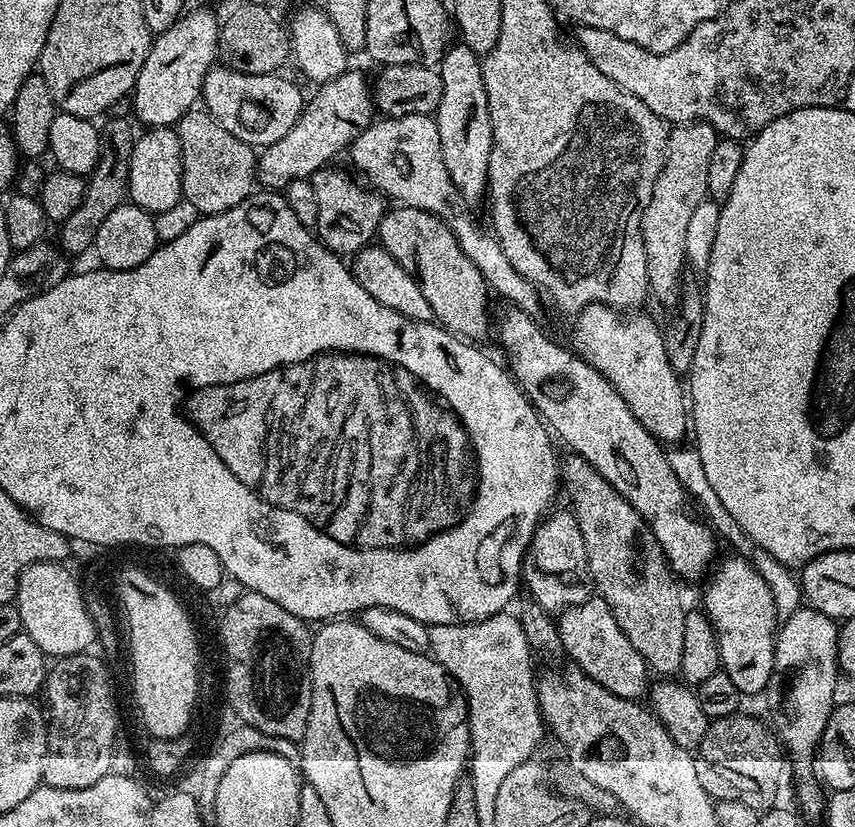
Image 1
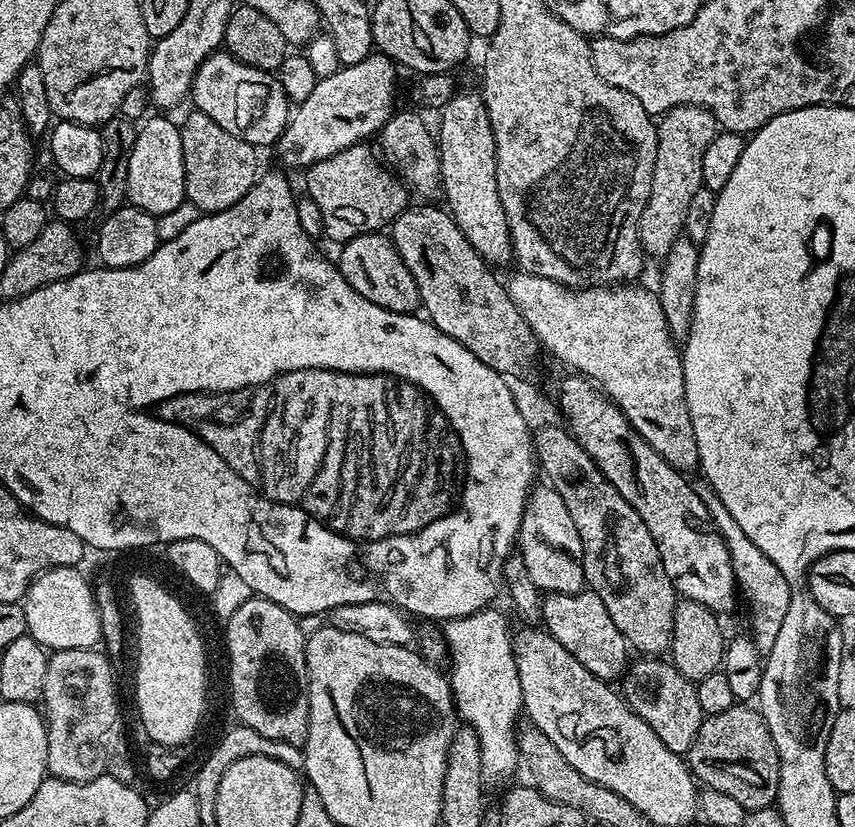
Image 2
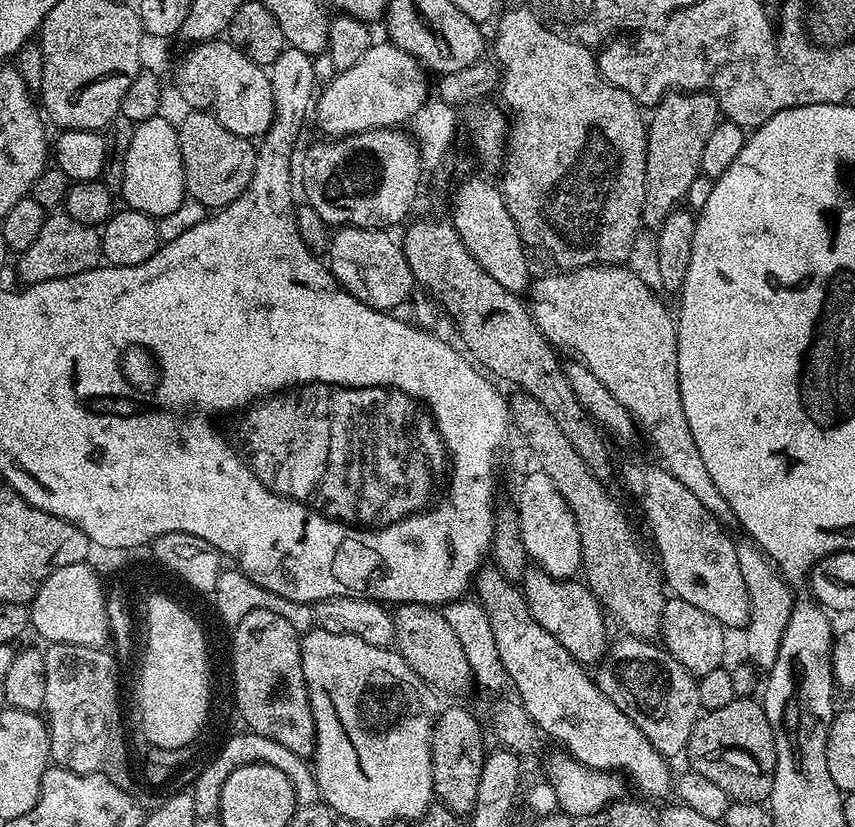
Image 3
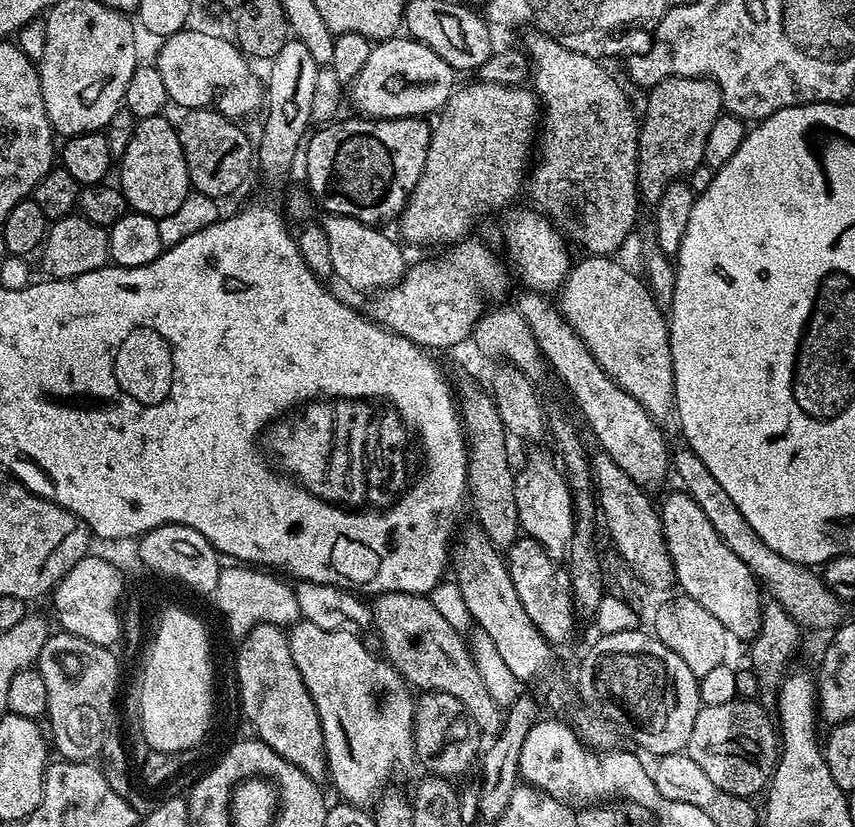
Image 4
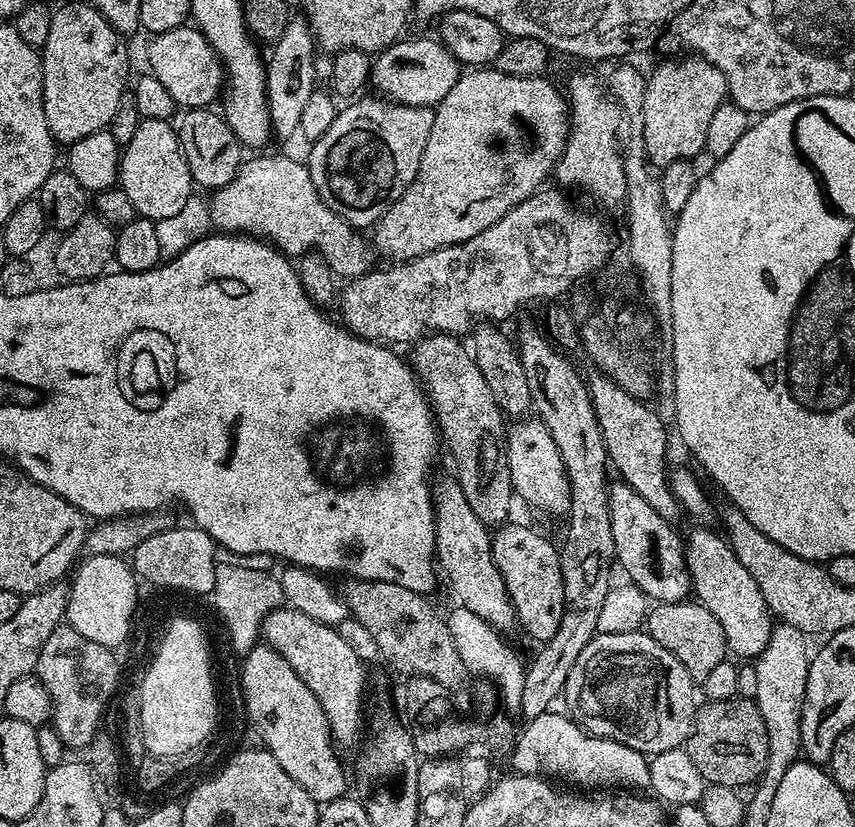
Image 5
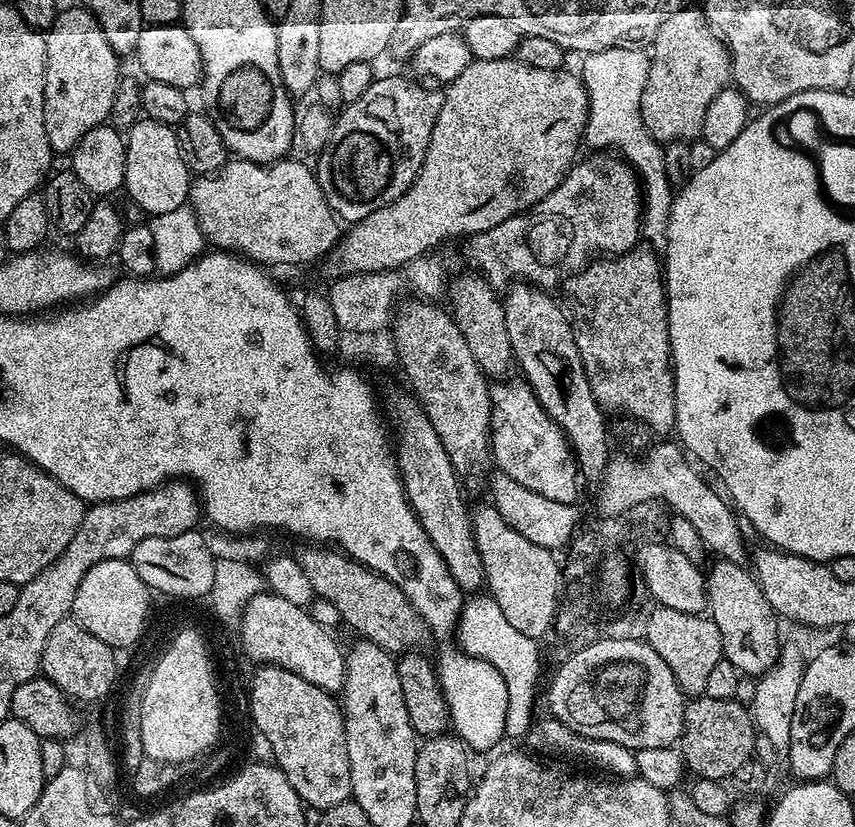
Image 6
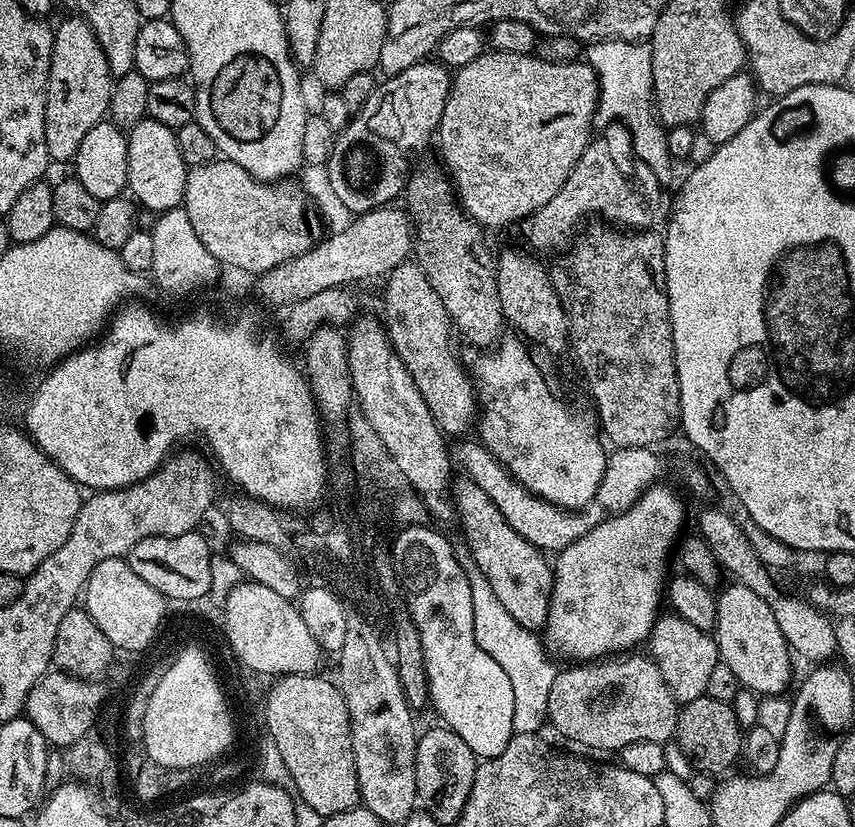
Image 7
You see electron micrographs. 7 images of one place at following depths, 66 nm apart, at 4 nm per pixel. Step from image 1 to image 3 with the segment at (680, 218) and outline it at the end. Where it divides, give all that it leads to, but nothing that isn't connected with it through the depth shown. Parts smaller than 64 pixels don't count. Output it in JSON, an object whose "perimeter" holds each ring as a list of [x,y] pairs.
{"perimeter":[[[671,91],[654,105],[647,121],[646,142],[646,202],[642,206],[641,221],[652,230],[685,203],[690,182],[701,175],[702,150],[706,138],[714,134],[714,126],[721,119],[720,103],[710,92]]]}

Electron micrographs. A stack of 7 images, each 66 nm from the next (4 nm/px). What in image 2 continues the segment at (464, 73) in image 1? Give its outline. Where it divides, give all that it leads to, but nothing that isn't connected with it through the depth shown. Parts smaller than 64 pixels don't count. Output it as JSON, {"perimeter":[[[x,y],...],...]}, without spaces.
{"perimeter":[[[457,91],[445,108],[439,109],[438,151],[440,154],[440,188],[448,199],[447,211],[451,212],[458,230],[466,234],[466,242],[489,266],[512,264],[512,239],[506,226],[506,214],[498,198],[496,177],[496,143],[492,123],[479,91]]]}

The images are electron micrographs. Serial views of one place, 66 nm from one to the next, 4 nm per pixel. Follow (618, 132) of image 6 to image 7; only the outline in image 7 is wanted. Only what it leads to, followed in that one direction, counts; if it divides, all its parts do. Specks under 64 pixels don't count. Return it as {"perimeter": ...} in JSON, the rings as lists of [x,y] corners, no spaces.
{"perimeter":[[[598,40],[587,45],[586,63],[596,71],[600,87],[595,123],[603,126],[619,122],[628,127],[638,158],[654,170],[661,182],[668,182],[674,161],[668,145],[668,129],[660,123],[654,107],[651,47],[635,40]]]}

